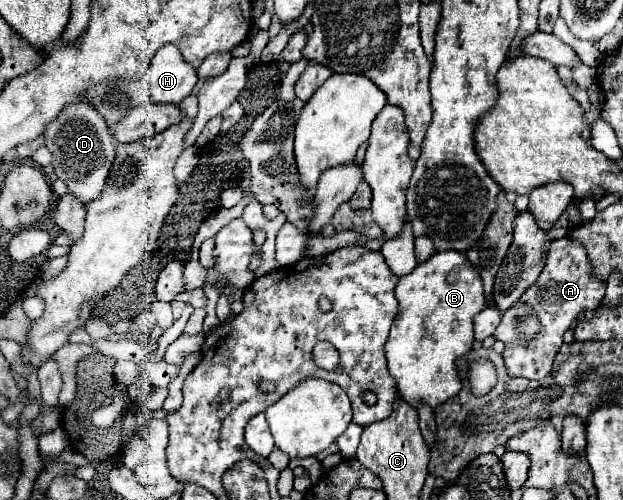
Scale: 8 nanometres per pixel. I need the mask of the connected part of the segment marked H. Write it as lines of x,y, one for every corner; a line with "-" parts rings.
166,45
156,53
150,69
140,79
140,85
137,88
135,85
134,91
130,90
130,85
126,85
126,91
132,101
178,105
192,93
196,81
196,71
186,61
182,61
178,49
174,45

